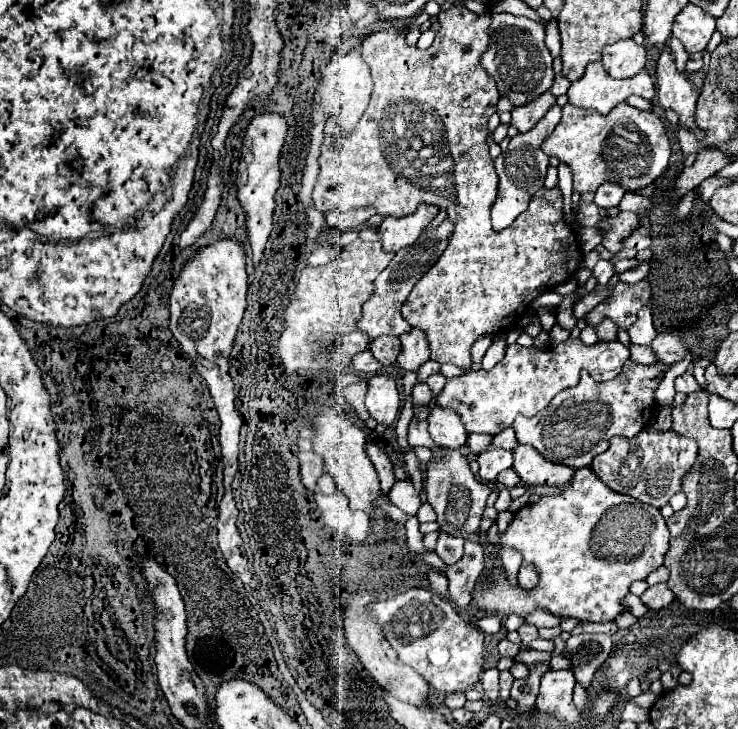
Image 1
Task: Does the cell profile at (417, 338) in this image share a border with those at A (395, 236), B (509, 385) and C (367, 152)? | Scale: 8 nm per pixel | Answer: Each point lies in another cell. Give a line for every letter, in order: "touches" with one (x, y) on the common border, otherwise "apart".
A: apart
B: apart
C: touches (425, 338)

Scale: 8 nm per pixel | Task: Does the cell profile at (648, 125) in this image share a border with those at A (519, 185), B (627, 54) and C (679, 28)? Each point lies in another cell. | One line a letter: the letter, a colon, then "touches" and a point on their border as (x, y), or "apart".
A: touches (549, 135)
B: apart
C: apart

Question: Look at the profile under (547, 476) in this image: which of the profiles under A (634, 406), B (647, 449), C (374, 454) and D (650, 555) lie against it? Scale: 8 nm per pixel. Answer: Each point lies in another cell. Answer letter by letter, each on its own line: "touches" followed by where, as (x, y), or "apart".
A: touches (545, 457)
B: apart
C: apart
D: touches (572, 477)

